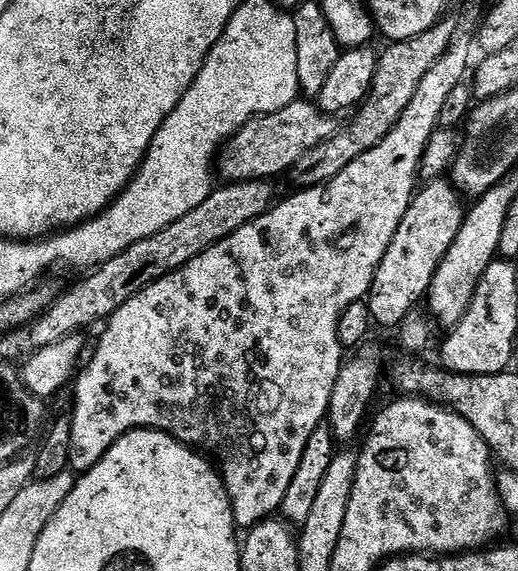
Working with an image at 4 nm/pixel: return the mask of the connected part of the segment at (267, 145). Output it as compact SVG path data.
M297 98L276 113L255 116L221 145L216 156L216 172L226 182L270 180L281 172L289 173L294 163L308 150L320 146L340 127L337 119L319 110L317 103Z

